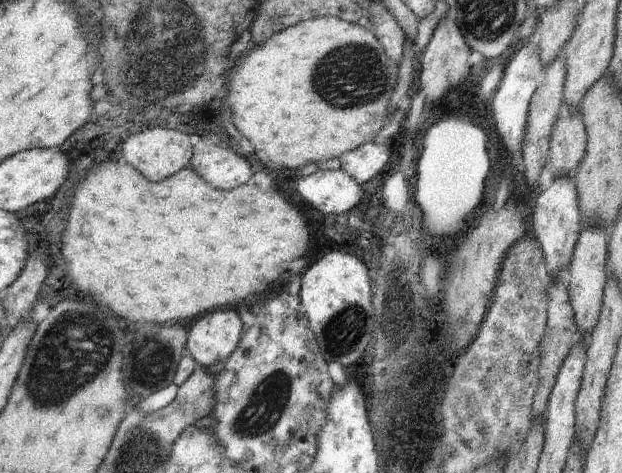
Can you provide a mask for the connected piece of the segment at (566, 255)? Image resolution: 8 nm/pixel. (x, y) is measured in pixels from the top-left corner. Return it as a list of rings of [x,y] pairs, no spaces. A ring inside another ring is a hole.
[[[570,173],[554,177],[550,187],[538,195],[534,208],[532,208],[532,233],[543,250],[546,271],[552,279],[560,277],[563,270],[568,267],[582,229],[582,223],[580,207],[578,207],[578,193],[576,193],[573,177]]]

